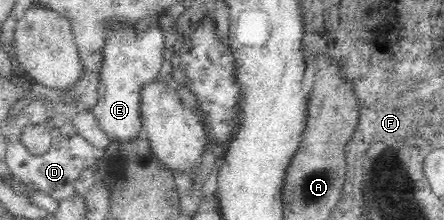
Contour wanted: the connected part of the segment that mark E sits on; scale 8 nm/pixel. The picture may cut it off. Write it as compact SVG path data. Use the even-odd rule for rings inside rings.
M114 25L112 30L114 34L103 48L105 60L99 74L99 97L92 111L98 125L112 142L129 144L144 134L140 107L141 90L147 84L163 78L160 72L167 57L164 53L165 37L160 27L151 27L139 34L134 27L129 31L119 31Z

